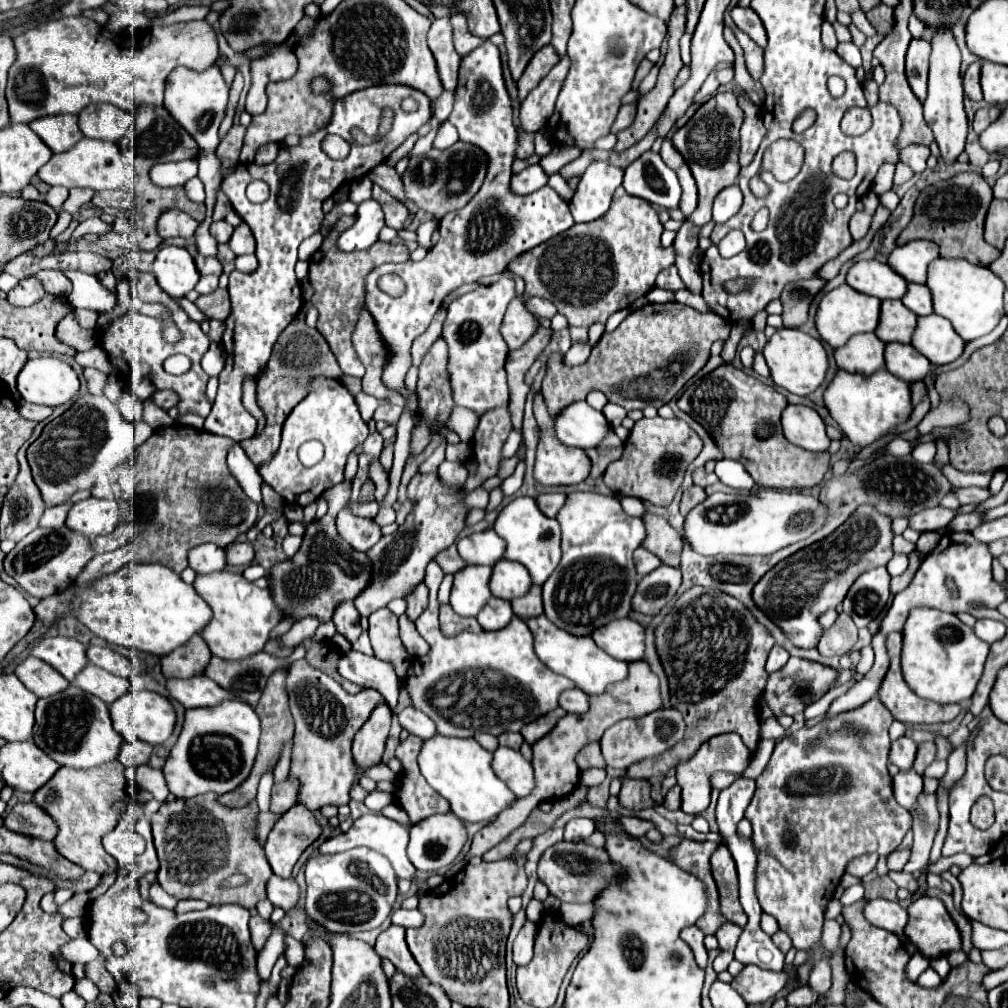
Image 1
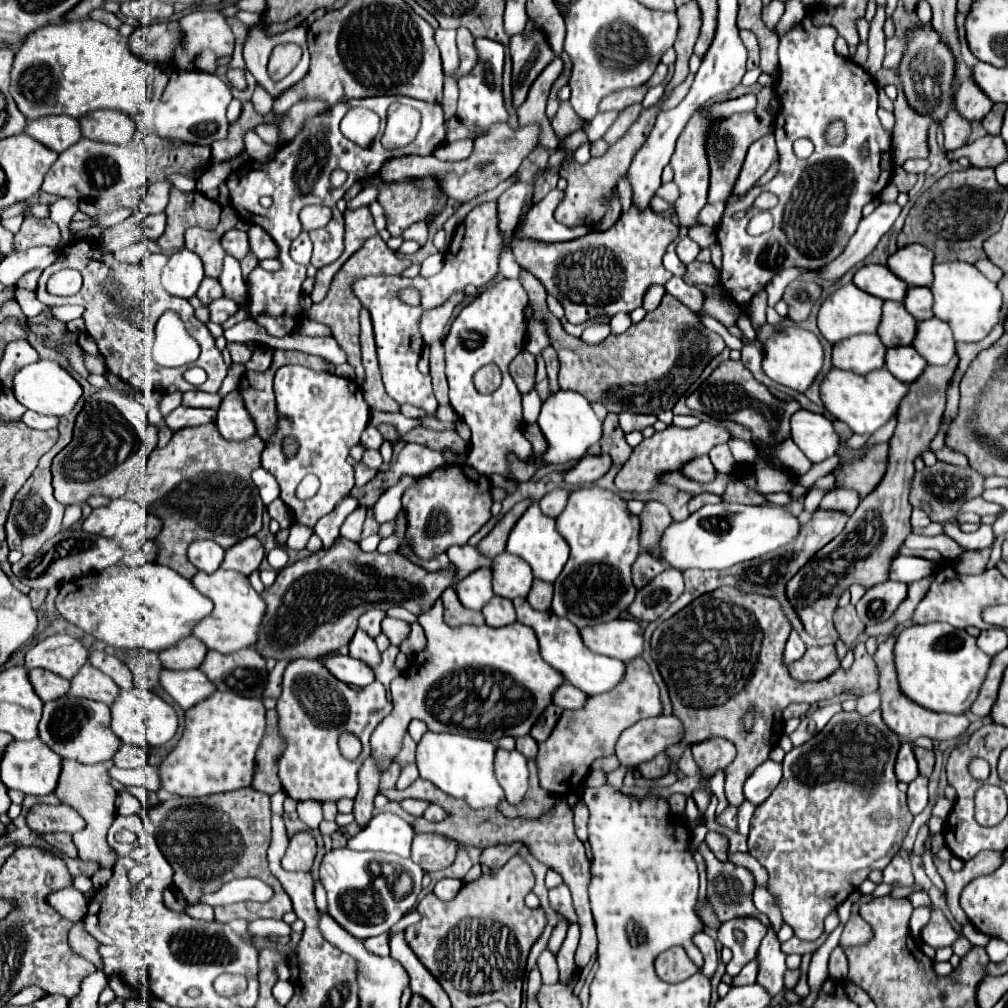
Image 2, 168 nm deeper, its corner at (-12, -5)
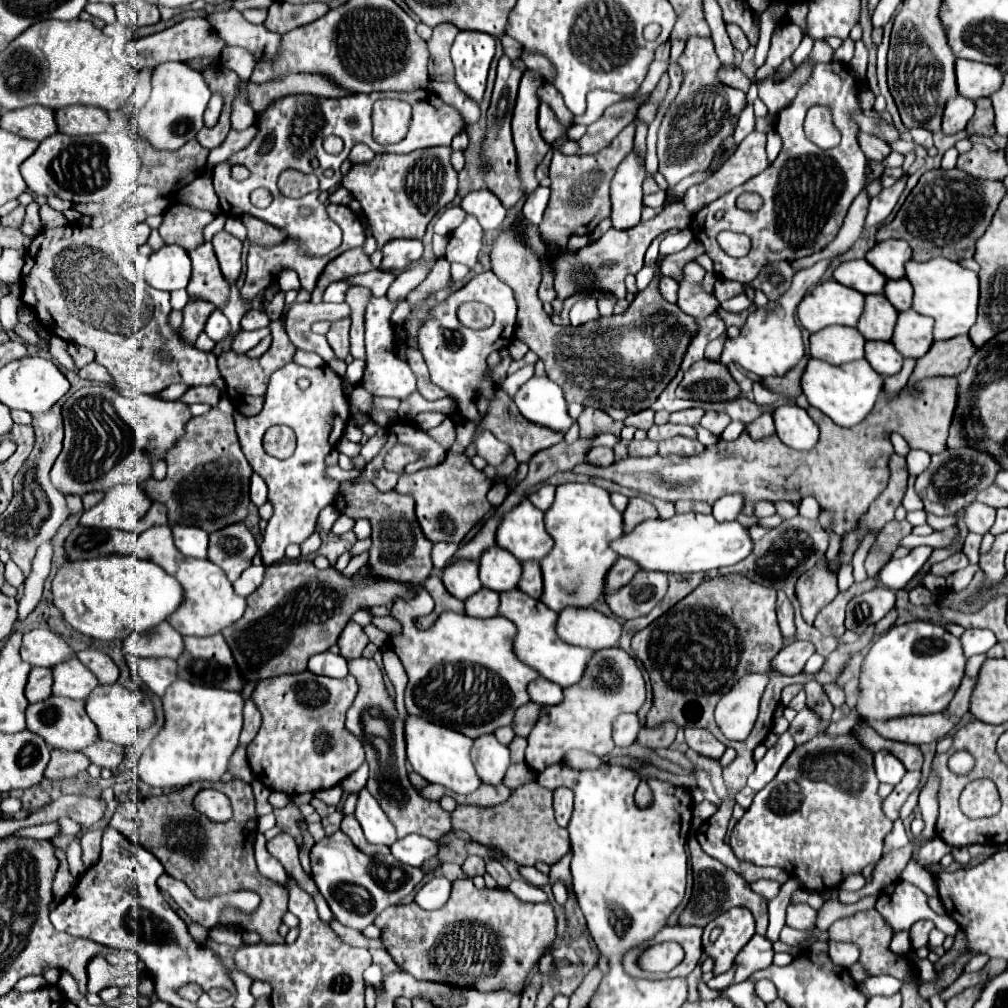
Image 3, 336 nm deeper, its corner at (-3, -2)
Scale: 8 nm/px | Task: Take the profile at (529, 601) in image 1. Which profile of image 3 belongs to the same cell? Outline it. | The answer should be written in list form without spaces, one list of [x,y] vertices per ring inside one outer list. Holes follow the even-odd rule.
[[[525,562],[523,564],[523,576],[519,580],[519,588],[529,594],[531,598],[539,598],[543,590],[543,578],[541,578],[541,566],[537,562]]]

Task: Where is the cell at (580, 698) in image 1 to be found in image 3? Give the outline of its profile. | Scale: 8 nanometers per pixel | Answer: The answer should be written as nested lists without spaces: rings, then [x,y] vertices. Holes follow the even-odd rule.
[[[537,678],[529,684],[527,688],[529,696],[533,702],[541,704],[541,706],[553,706],[553,704],[559,704],[563,702],[563,688],[547,678]]]

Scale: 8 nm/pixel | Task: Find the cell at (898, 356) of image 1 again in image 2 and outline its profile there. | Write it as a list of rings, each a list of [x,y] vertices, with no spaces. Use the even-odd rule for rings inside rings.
[[[890,347],[886,351],[884,365],[896,379],[910,385],[922,375],[926,361],[916,353],[914,347]]]

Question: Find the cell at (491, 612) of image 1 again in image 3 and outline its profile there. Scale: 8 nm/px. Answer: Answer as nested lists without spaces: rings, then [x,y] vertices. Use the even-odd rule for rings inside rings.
[[[481,588],[477,594],[465,600],[465,612],[473,618],[493,618],[495,614],[499,614],[499,594]]]

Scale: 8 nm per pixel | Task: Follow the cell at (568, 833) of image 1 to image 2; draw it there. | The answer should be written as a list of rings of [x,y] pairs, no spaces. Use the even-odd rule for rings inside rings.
[[[578,801],[574,807],[574,827],[576,827],[576,835],[582,841],[588,841],[588,831],[586,831],[586,823],[588,823],[588,809],[584,805],[584,801]]]

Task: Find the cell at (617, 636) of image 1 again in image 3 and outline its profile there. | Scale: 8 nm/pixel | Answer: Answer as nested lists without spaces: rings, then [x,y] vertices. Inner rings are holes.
[[[565,608],[557,618],[557,634],[573,646],[603,650],[619,646],[623,626],[593,608]]]

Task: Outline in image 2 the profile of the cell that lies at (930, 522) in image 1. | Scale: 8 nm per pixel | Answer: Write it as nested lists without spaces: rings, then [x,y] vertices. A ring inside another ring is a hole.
[[[976,497],[976,499],[970,499],[968,503],[964,503],[962,511],[974,511],[982,517],[982,515],[1000,515],[1004,509],[998,503],[990,503],[990,501],[984,501],[982,497]]]

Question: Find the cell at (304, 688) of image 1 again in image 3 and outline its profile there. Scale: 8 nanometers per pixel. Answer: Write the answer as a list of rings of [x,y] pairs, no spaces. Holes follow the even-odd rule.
[[[305,670],[299,674],[283,674],[261,680],[253,692],[253,700],[263,714],[263,724],[247,748],[247,760],[255,778],[261,778],[261,782],[267,788],[291,796],[291,794],[329,790],[337,786],[341,780],[345,780],[351,772],[355,772],[365,760],[365,752],[363,744],[359,744],[359,738],[347,732],[345,714],[347,708],[351,708],[357,692],[359,692],[357,680],[351,674],[347,678],[335,680]]]

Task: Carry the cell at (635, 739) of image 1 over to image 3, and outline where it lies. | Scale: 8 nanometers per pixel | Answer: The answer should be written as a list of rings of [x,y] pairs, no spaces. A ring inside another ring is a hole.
[[[621,714],[613,722],[613,740],[617,746],[631,746],[637,740],[637,734],[641,732],[641,724],[637,720],[637,714]]]

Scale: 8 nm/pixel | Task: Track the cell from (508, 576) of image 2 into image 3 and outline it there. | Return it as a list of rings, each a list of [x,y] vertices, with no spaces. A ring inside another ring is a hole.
[[[493,546],[483,552],[479,560],[481,584],[495,592],[507,592],[517,586],[521,578],[521,562],[511,556],[511,552]]]

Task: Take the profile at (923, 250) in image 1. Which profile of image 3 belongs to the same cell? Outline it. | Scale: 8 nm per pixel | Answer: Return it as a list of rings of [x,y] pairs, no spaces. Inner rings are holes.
[[[885,240],[867,252],[867,262],[873,264],[889,280],[905,278],[905,262],[911,260],[911,246],[905,240]]]

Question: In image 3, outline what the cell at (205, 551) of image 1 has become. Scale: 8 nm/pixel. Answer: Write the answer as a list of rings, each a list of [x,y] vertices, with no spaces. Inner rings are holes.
[[[173,526],[173,538],[175,546],[179,548],[181,554],[205,560],[207,558],[207,548],[209,548],[209,536],[201,528],[191,528],[191,526]]]

